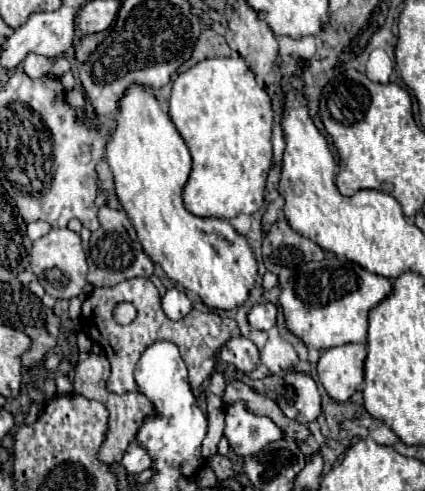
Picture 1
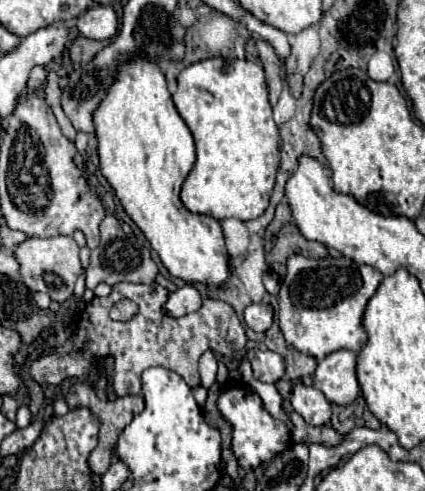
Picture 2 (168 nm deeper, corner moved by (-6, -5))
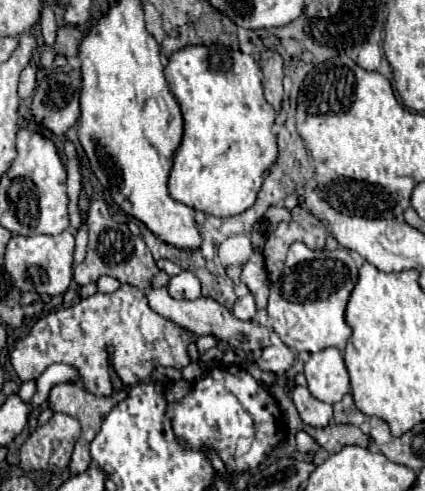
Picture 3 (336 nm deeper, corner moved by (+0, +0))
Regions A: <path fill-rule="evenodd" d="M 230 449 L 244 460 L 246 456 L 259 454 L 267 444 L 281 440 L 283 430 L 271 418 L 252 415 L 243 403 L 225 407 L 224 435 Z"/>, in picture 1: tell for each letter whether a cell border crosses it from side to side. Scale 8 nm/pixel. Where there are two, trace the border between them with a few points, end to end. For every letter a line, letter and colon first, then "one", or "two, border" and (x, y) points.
A: one

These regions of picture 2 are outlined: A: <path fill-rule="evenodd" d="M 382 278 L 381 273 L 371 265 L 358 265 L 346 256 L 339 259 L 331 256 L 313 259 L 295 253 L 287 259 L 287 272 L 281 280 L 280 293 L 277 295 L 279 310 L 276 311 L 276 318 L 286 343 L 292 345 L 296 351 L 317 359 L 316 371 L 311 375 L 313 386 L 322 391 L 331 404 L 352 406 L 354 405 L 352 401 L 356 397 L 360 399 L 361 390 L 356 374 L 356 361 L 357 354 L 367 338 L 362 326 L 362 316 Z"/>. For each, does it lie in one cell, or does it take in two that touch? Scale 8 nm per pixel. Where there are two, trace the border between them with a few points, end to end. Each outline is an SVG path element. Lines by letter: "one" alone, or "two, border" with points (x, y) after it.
A: two, border (357, 353), (340, 348), (330, 352), (317, 362)

